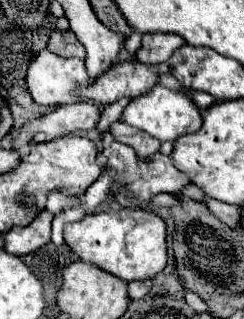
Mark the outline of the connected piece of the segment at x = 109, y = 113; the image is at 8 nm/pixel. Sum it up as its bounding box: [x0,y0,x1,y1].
[97,97,131,134]

